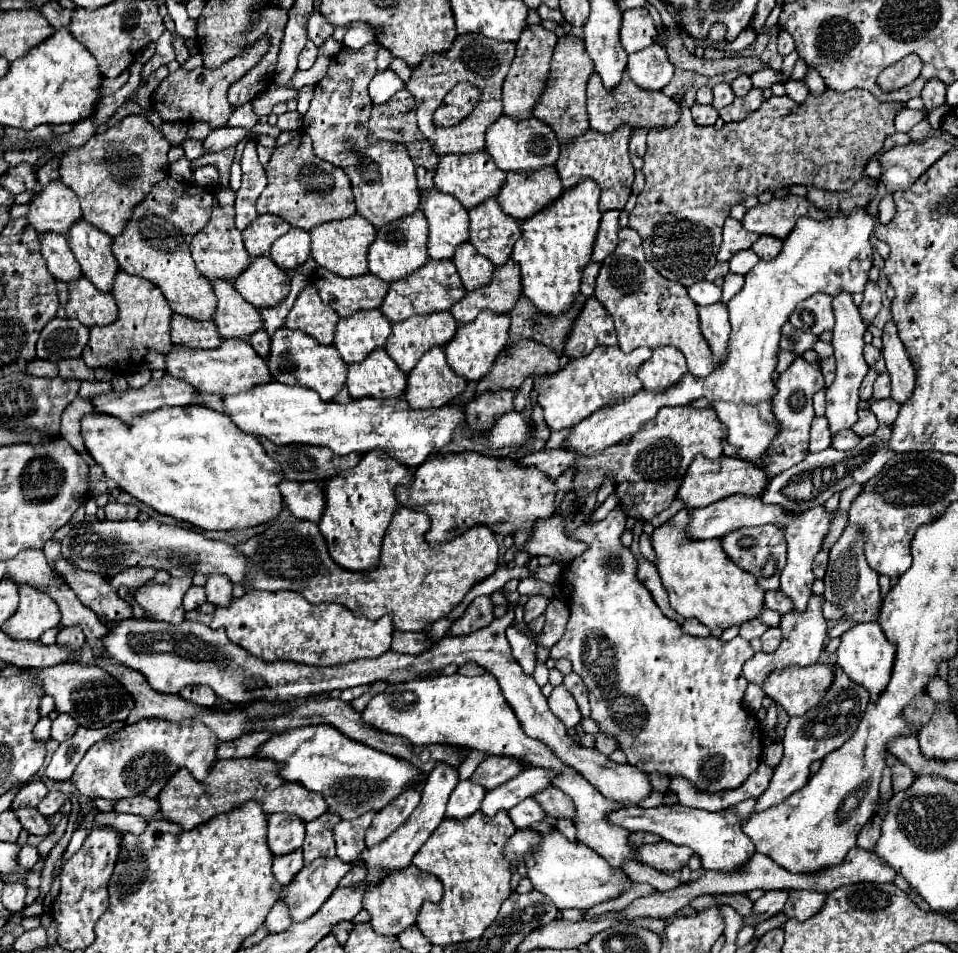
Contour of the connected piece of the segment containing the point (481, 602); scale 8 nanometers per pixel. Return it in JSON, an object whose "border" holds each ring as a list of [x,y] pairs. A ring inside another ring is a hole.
{"border":[[[475,597],[463,617],[459,617],[447,631],[447,637],[471,635],[481,627],[487,627],[493,621],[493,603],[487,597]]]}

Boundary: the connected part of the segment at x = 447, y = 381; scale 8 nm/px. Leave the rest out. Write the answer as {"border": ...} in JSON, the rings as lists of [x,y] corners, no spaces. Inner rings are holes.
{"border":[[[431,347],[421,359],[419,363],[411,369],[411,373],[407,375],[407,387],[405,387],[405,401],[415,407],[415,409],[429,409],[429,407],[441,407],[451,403],[459,393],[465,391],[467,379],[457,375],[445,361],[445,353],[443,347]]]}

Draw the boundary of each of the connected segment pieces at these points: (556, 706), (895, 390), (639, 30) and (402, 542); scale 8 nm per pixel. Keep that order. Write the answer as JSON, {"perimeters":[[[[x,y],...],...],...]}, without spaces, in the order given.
{"perimeters":[[[[561,685],[555,687],[553,693],[549,695],[549,709],[567,725],[567,727],[575,727],[581,721],[581,713],[579,707],[573,699],[573,695]]],[[[889,321],[883,327],[881,339],[883,339],[883,359],[891,375],[891,397],[899,403],[905,403],[909,399],[909,393],[913,393],[913,387],[915,387],[915,371],[899,339],[895,321]]],[[[627,9],[621,25],[621,45],[631,55],[655,43],[657,29],[647,9]]],[[[399,507],[393,515],[391,525],[387,527],[387,533],[383,537],[381,547],[381,559],[379,565],[369,571],[349,571],[337,565],[327,551],[327,543],[319,531],[319,525],[307,519],[295,519],[295,521],[283,521],[271,525],[265,533],[251,537],[249,541],[237,545],[237,551],[243,553],[247,559],[247,573],[241,585],[251,589],[263,589],[263,591],[299,591],[309,603],[341,603],[347,609],[351,609],[357,617],[367,619],[381,619],[385,613],[393,615],[393,623],[399,631],[423,631],[427,623],[433,623],[441,617],[445,617],[453,607],[457,607],[467,591],[481,579],[495,573],[499,565],[499,545],[487,525],[473,525],[463,535],[457,535],[455,539],[449,539],[437,547],[429,547],[425,541],[425,531],[429,529],[429,517],[427,513],[413,511],[407,507]]]]}

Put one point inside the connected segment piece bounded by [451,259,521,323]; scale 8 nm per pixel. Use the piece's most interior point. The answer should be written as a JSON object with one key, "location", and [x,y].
{"location":[499,295]}

